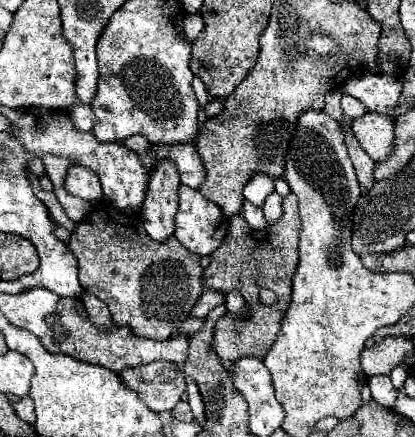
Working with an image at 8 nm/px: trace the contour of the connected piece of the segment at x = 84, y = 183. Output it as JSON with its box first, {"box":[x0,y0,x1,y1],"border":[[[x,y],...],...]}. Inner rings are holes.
{"box":[65,166,103,202],"border":[[[71,166],[65,176],[65,190],[77,198],[83,198],[87,202],[95,202],[103,198],[103,190],[99,184],[99,178],[93,170],[85,166]]]}

